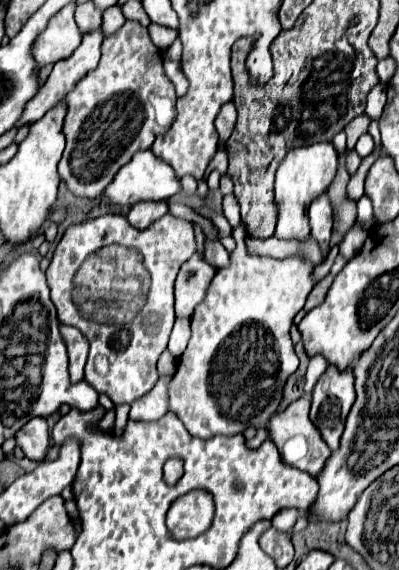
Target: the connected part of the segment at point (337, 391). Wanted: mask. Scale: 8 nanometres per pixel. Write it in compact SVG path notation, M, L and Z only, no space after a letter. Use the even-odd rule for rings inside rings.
M325 372L313 390L311 420L331 450L339 448L345 418L355 402L353 380L351 372Z

